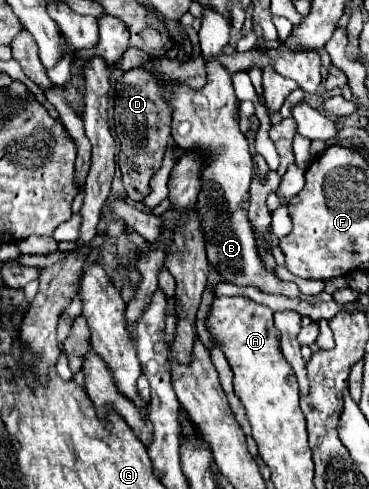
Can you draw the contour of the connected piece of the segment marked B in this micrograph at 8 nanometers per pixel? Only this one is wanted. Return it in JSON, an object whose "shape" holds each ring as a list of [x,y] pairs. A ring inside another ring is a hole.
{"shape":[[[210,60],[206,66],[208,82],[204,88],[194,90],[182,83],[171,83],[164,90],[164,100],[172,108],[172,138],[182,150],[200,150],[210,156],[206,170],[202,174],[202,190],[198,194],[196,210],[202,216],[202,232],[206,238],[208,262],[214,272],[218,272],[226,282],[236,286],[254,286],[262,292],[284,294],[298,298],[300,290],[294,282],[282,282],[274,274],[266,272],[260,262],[254,230],[248,222],[248,190],[254,176],[252,154],[248,142],[238,130],[236,112],[236,94],[232,88],[232,76],[216,62]],[[190,122],[190,132],[186,136],[178,134],[178,124]],[[244,204],[244,206],[242,206]]]}

